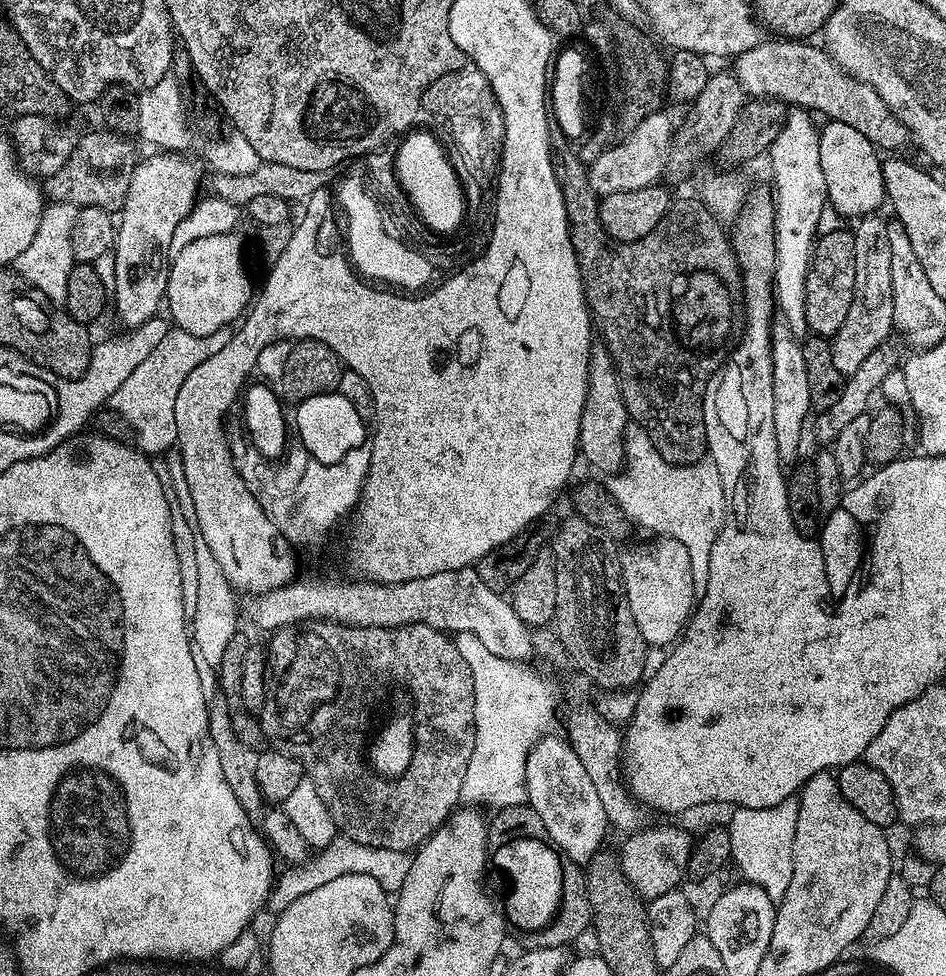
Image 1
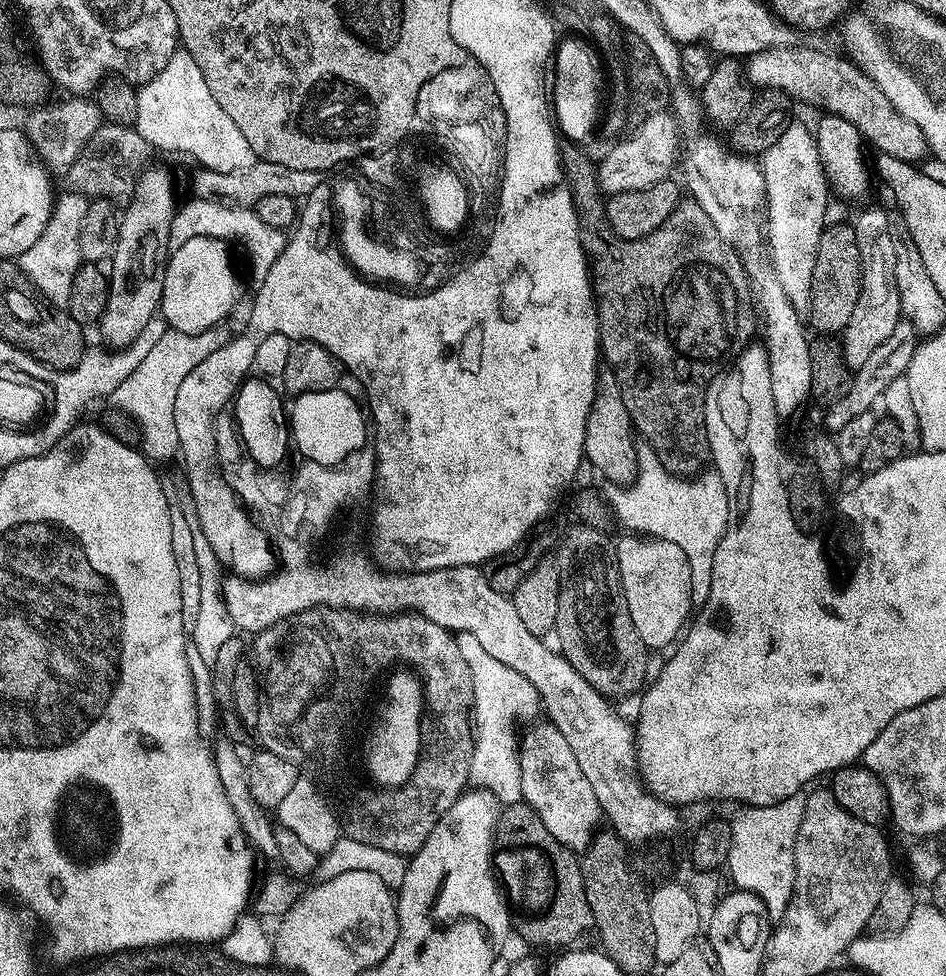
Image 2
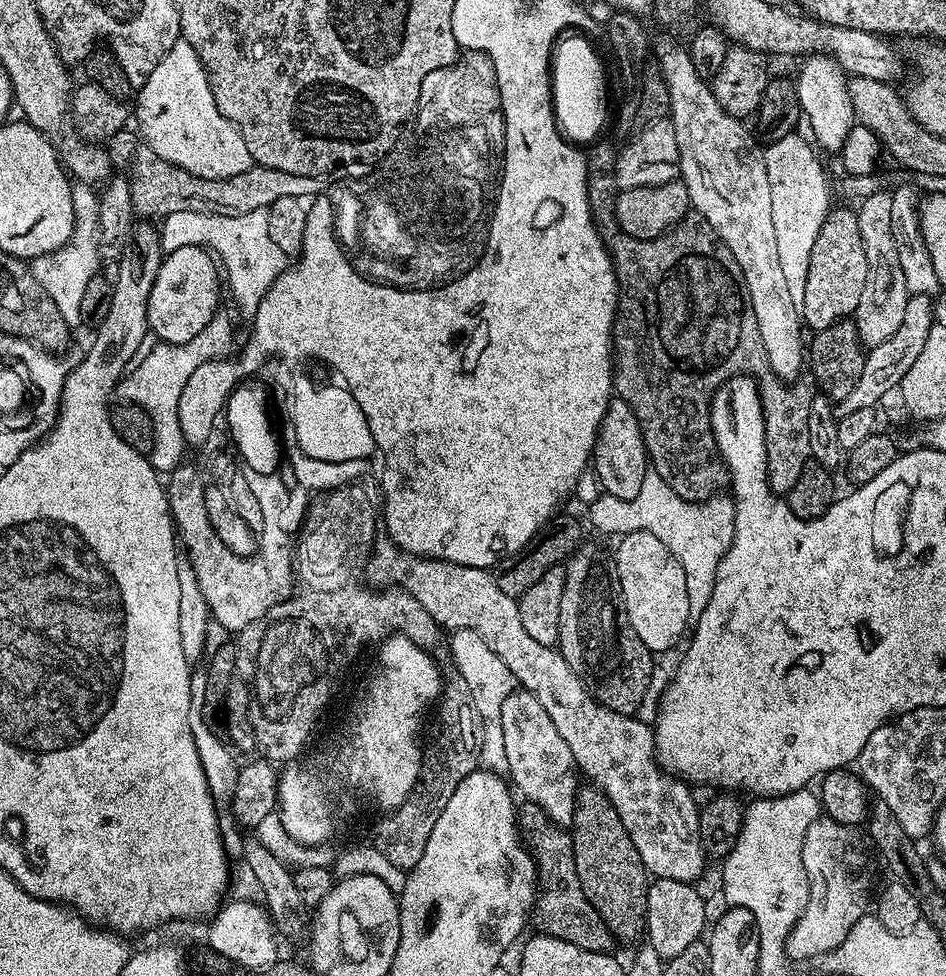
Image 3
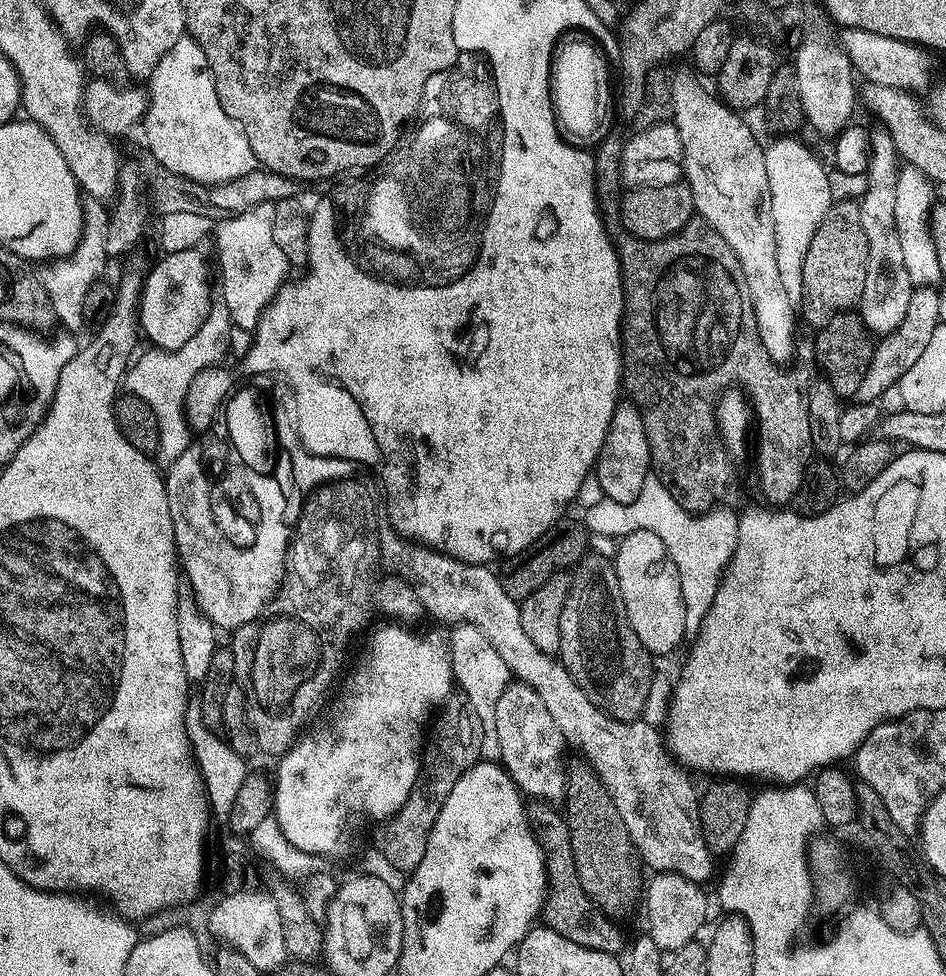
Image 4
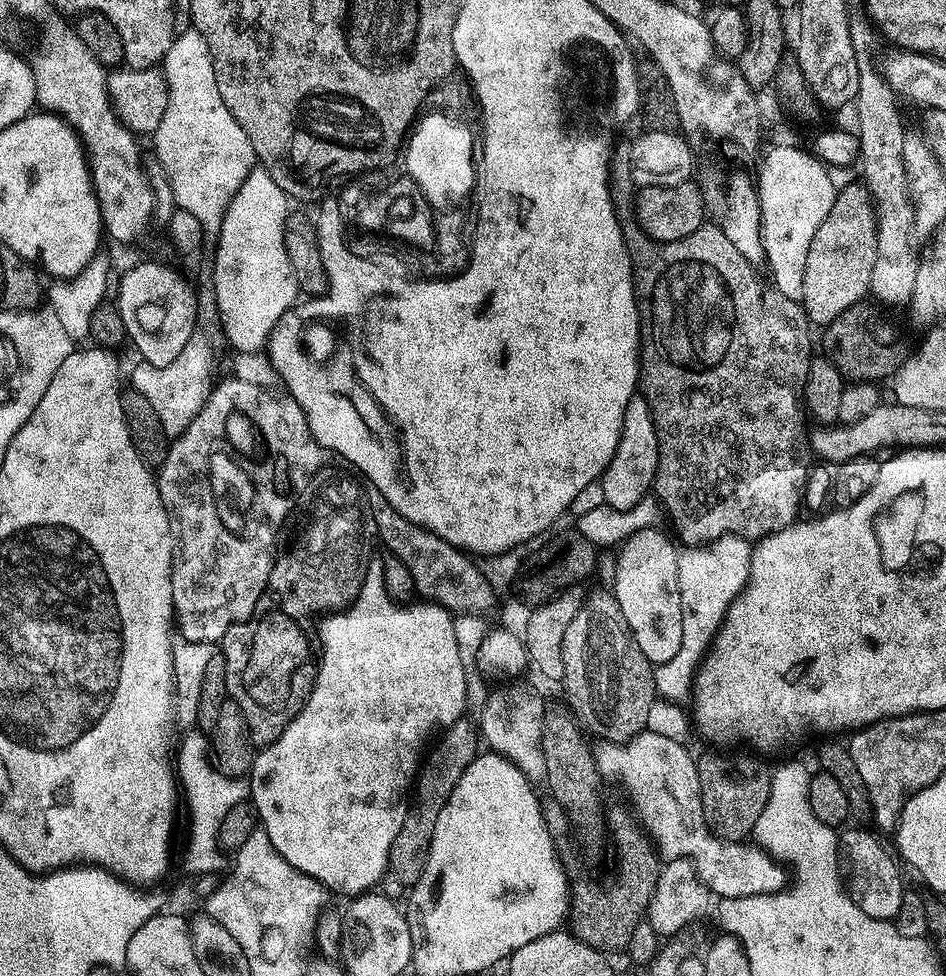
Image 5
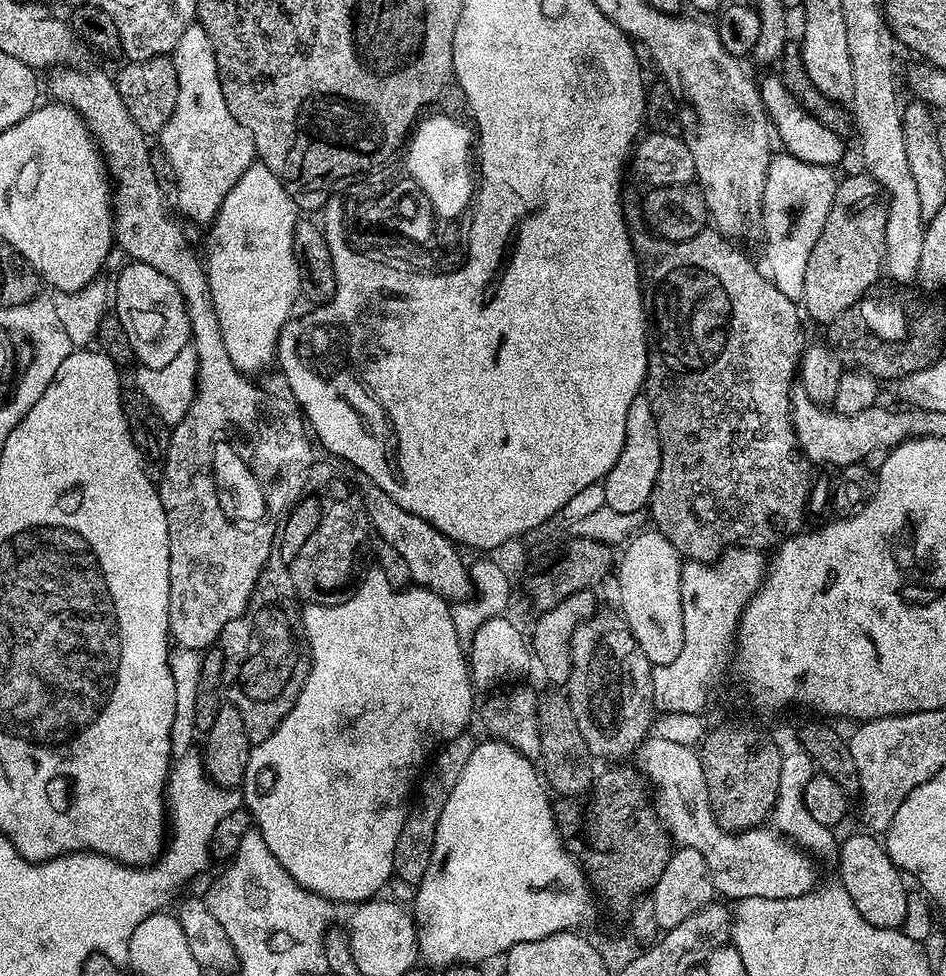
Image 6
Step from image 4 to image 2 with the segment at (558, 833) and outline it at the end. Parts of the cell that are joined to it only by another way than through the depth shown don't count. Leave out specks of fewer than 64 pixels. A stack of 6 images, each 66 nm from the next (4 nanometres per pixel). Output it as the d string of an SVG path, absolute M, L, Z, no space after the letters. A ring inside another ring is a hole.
M526 806L522 818L510 820L509 811L501 811L499 826L496 828L497 841L507 848L534 848L547 860L552 879L552 891L546 910L534 916L528 916L515 921L516 934L528 944L540 948L556 948L564 950L573 947L588 932L595 929L590 904L586 899L584 883L582 882L579 855L572 848L562 846L554 834L547 830L534 808Z

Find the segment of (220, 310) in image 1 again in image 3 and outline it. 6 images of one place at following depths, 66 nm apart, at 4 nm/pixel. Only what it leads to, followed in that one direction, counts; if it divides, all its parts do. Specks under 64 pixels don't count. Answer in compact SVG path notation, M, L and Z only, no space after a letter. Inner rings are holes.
M196 244L167 253L167 256L161 259L158 276L154 278L152 297L148 300L148 327L151 335L153 337L156 335L157 341L166 344L190 342L194 334L206 330L210 318L221 307L220 288L222 292L222 276L218 271L218 264L213 253L207 247Z

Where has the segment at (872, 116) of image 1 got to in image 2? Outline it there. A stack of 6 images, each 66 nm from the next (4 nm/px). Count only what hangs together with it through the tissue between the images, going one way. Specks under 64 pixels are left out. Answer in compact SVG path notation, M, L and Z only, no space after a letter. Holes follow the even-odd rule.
M800 47L766 49L747 57L749 83L760 90L782 90L796 102L805 100L812 104L815 100L821 100L828 107L825 109L829 113L850 122L869 145L873 144L877 153L911 162L923 161L929 155L928 143L922 130L918 130L910 118L902 118L902 114L890 106L890 98L886 98L886 94L882 94L876 83L851 59L842 60L814 48Z

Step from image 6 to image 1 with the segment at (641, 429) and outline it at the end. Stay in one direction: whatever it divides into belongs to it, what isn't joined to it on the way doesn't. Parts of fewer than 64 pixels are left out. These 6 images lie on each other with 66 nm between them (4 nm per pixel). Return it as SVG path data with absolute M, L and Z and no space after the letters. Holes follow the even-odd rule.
M593 343L588 359L586 406L582 406L579 455L584 456L597 473L615 474L621 471L624 466L624 431L629 423L628 411L622 402L622 390L618 386L616 367L603 343Z

